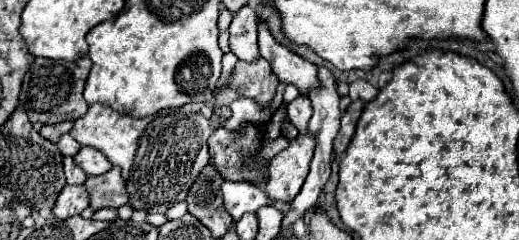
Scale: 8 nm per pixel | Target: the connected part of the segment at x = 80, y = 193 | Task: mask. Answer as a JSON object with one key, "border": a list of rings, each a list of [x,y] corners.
{"border":[[[64,185],[64,189],[60,191],[56,203],[54,203],[54,217],[58,219],[68,219],[72,215],[82,213],[88,207],[88,193],[84,185]]]}

